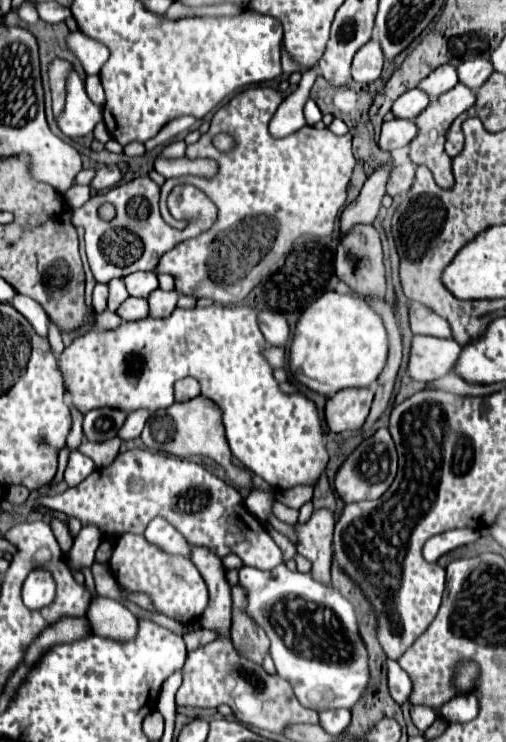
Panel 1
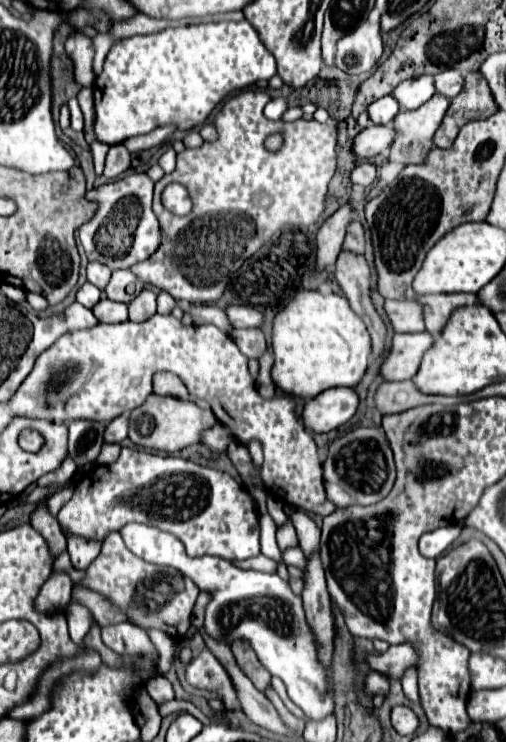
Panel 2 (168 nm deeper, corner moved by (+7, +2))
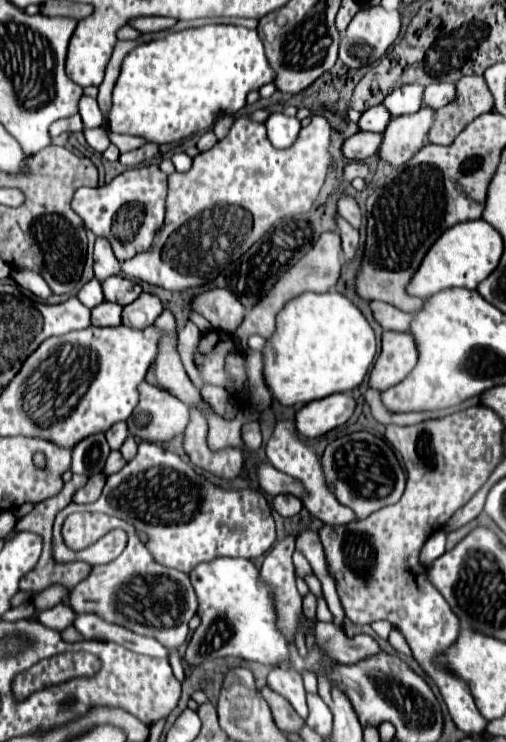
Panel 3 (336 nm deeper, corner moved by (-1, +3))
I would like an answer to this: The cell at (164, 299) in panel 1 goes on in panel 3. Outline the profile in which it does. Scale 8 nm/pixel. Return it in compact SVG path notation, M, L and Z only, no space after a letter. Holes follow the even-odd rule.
M142 293L134 303L124 307L122 323L134 329L144 329L158 319L162 309L162 301L154 293Z

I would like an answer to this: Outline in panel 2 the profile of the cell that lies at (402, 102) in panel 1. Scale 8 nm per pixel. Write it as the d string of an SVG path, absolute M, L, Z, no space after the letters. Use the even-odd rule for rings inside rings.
M392 96L378 98L376 102L372 102L368 106L368 118L374 124L390 124L394 120L394 116L398 114L398 110L400 110L400 106L398 106L398 102L394 102Z

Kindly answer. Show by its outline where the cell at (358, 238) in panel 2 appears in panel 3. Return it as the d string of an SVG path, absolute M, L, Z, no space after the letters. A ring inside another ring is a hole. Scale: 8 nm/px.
M342 197L338 201L338 213L342 219L346 219L354 229L360 229L362 225L362 211L358 207L358 203L352 197Z

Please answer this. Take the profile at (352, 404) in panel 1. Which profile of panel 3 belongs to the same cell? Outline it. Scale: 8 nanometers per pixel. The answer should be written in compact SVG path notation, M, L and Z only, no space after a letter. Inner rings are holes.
M334 393L318 401L306 403L296 413L296 429L304 437L320 437L340 425L344 425L356 409L356 401L350 393Z

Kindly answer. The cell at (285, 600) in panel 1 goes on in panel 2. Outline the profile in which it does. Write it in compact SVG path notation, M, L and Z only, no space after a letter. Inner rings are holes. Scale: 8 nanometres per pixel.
M126 524L120 534L124 544L138 558L150 564L178 568L202 592L210 594L204 620L204 632L208 636L218 642L226 642L228 646L234 640L248 640L260 664L286 684L288 696L302 708L308 720L324 720L326 716L334 714L334 700L328 690L328 678L324 668L318 664L318 648L306 624L302 598L296 596L278 574L242 570L232 562L216 556L190 558L186 556L186 550L178 538L152 526Z

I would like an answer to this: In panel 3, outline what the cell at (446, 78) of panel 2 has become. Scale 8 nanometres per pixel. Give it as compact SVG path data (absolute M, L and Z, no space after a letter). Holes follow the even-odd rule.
M434 83L426 87L424 105L432 109L440 109L442 105L448 105L450 101L454 101L454 83Z

